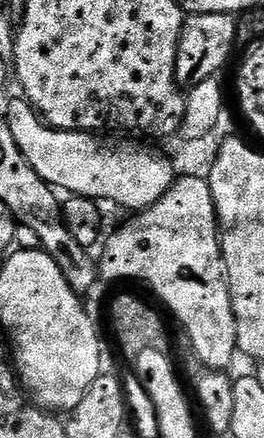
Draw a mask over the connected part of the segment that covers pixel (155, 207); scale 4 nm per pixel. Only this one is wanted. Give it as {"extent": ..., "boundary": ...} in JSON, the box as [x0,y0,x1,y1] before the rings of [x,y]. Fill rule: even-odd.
{"extent":[98,176,238,371],"boundary":[[[195,176],[177,177],[171,188],[166,192],[166,196],[162,196],[162,200],[158,200],[150,208],[141,210],[131,215],[132,219],[125,221],[123,224],[116,226],[114,230],[107,235],[106,241],[103,243],[104,255],[98,258],[98,274],[101,279],[109,278],[110,281],[116,282],[119,278],[137,278],[140,282],[145,282],[162,301],[168,305],[168,310],[188,329],[188,338],[192,341],[192,350],[196,353],[198,361],[208,370],[227,371],[228,365],[232,362],[232,357],[237,357],[238,347],[236,345],[236,317],[232,311],[232,301],[230,300],[230,292],[228,291],[228,275],[224,273],[224,257],[220,251],[220,228],[216,225],[216,209],[214,208],[214,196],[210,192],[210,184],[207,178],[198,179]]]}

